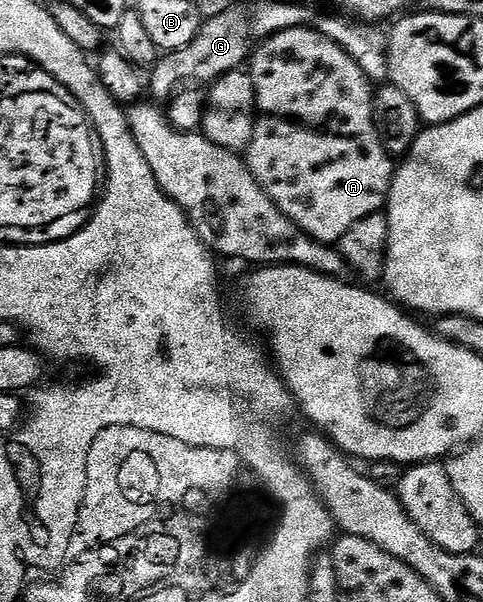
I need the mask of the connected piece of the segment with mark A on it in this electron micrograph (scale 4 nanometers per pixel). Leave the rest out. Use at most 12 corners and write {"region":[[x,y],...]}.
{"region":[[313,26],[248,60],[260,189],[338,239],[390,197],[372,81]]}

